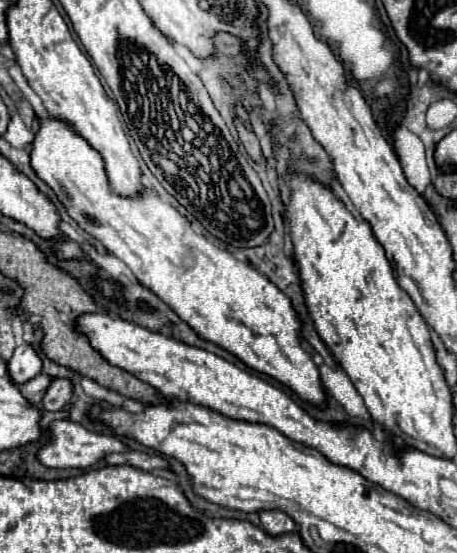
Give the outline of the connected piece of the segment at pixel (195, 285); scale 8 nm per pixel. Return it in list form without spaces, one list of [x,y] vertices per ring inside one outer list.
[[[48,116],[48,118],[38,118],[38,128],[36,128],[36,132],[34,132],[34,142],[32,142],[32,150],[30,150],[30,166],[32,166],[32,170],[38,174],[38,178],[40,178],[42,182],[46,182],[46,184],[54,190],[56,198],[58,198],[60,204],[66,208],[68,216],[70,216],[84,232],[88,232],[90,236],[94,236],[96,240],[100,240],[100,242],[104,244],[104,248],[106,248],[110,254],[114,254],[116,258],[120,258],[120,260],[132,270],[132,274],[138,278],[140,284],[144,284],[146,288],[150,288],[150,290],[152,290],[162,302],[166,302],[166,304],[168,304],[184,322],[188,322],[204,340],[210,340],[210,342],[214,342],[214,344],[226,348],[226,350],[232,352],[236,358],[240,358],[246,366],[254,368],[254,370],[258,370],[258,372],[262,372],[262,374],[268,374],[268,376],[276,378],[278,382],[286,384],[286,386],[292,388],[302,400],[312,402],[312,404],[316,404],[316,406],[324,406],[326,394],[324,394],[324,388],[322,388],[320,372],[318,372],[318,366],[314,364],[312,356],[300,346],[300,320],[298,320],[298,316],[296,316],[296,312],[294,312],[290,300],[288,300],[288,298],[286,298],[286,296],[284,296],[284,294],[282,294],[266,276],[264,276],[264,274],[260,274],[250,262],[240,262],[240,260],[236,260],[230,252],[216,248],[206,236],[196,234],[194,230],[190,230],[188,220],[186,220],[174,206],[170,206],[168,202],[162,202],[152,190],[144,188],[142,192],[138,192],[136,196],[130,196],[130,198],[112,192],[110,182],[108,182],[108,176],[106,176],[106,170],[104,170],[104,160],[102,160],[100,152],[96,152],[96,150],[94,150],[94,148],[92,148],[76,130],[74,130],[74,128],[72,128],[72,124],[68,124],[66,120],[52,118],[52,116]]]

